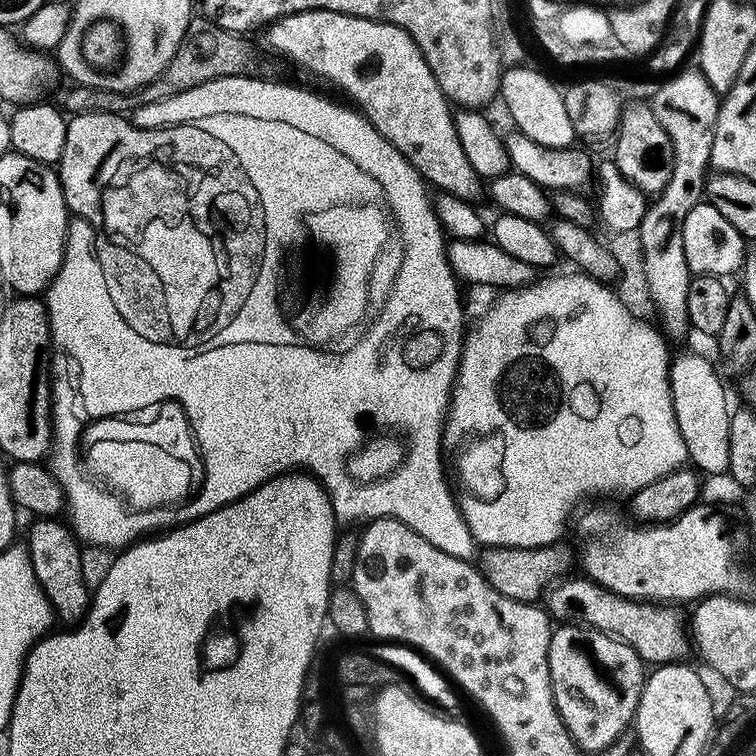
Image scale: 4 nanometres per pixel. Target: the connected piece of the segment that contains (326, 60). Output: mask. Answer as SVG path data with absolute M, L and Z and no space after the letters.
M319 8L281 16L267 25L265 34L269 46L276 53L291 60L304 71L330 82L354 99L365 118L382 137L407 158L408 163L429 185L434 184L439 191L453 193L469 202L479 194L482 180L463 153L462 144L458 140L455 117L452 110L449 110L449 101L424 60L420 48L405 28L381 20L358 18Z

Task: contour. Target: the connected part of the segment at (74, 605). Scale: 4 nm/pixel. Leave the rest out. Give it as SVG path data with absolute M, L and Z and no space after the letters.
M60 518L33 519L32 529L28 532L26 547L28 557L34 566L34 574L52 607L57 621L65 620L65 625L75 626L88 613L90 603L90 584L84 581L84 560L80 557L81 541L76 539L76 533Z

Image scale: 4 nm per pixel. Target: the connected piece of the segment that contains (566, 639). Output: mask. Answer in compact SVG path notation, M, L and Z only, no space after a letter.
M565 624L557 629L557 632L551 633L546 657L550 666L550 682L556 709L581 753L599 754L602 750L606 750L606 746L610 746L610 742L614 742L624 732L629 731L640 701L640 690L646 679L645 665L640 655L630 646L598 630L578 624Z

